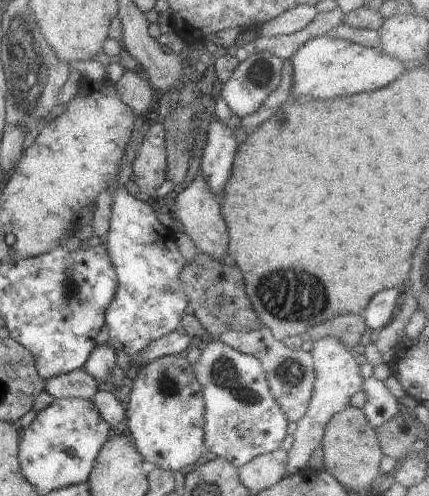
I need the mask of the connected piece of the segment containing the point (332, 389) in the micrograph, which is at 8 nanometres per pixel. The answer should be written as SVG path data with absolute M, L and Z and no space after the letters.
M325 336L313 342L311 350L313 367L316 373L314 392L311 403L304 416L297 422L297 429L293 434L291 449L287 452L287 467L285 476L292 476L295 472L308 470L310 455L321 445L326 423L342 409L350 406L350 398L363 390L364 378L360 372L360 365L356 361L356 353L347 344L335 336Z

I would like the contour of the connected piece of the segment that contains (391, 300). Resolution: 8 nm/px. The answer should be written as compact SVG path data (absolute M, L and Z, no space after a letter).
M384 290L378 292L362 310L362 316L368 329L374 333L384 328L394 317L392 312L396 308L398 292L396 290Z

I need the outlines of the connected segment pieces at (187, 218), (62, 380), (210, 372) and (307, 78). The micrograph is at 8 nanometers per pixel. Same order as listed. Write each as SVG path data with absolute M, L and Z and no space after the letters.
M201 167L190 186L184 188L175 198L176 216L184 226L183 231L196 243L199 251L230 265L232 260L227 253L229 234L221 215L220 203L217 202L217 194L214 194L207 178L200 173L200 170Z
M84 368L56 375L45 382L46 392L55 399L78 397L91 400L98 388L97 380Z
M212 340L201 346L198 363L193 366L201 386L205 402L204 446L217 457L230 461L237 469L253 458L277 451L288 434L289 420L283 415L267 382L267 374L262 363L252 353L241 353L223 342Z
M320 35L307 40L292 56L293 94L312 98L336 98L374 88L384 88L402 76L405 63L385 55L380 49L366 48L330 35Z

